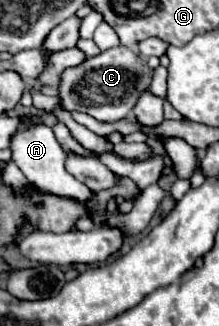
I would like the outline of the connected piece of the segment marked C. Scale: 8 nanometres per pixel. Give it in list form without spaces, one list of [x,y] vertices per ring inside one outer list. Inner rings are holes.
[[[116,46],[100,52],[78,64],[76,68],[66,68],[64,76],[58,84],[58,106],[66,112],[84,112],[100,122],[118,122],[128,112],[132,112],[132,104],[136,104],[136,96],[150,88],[152,84],[152,68],[126,46]]]

